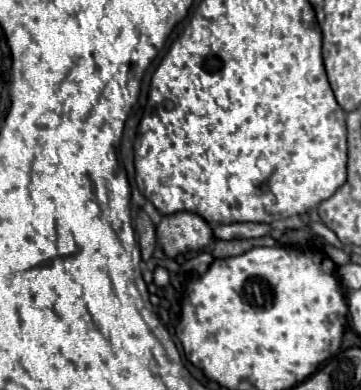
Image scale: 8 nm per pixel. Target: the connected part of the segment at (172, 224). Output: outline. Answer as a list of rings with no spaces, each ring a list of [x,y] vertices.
[[[191,212],[163,216],[157,224],[157,242],[161,244],[165,256],[177,258],[179,254],[207,248],[211,244],[211,226]]]

